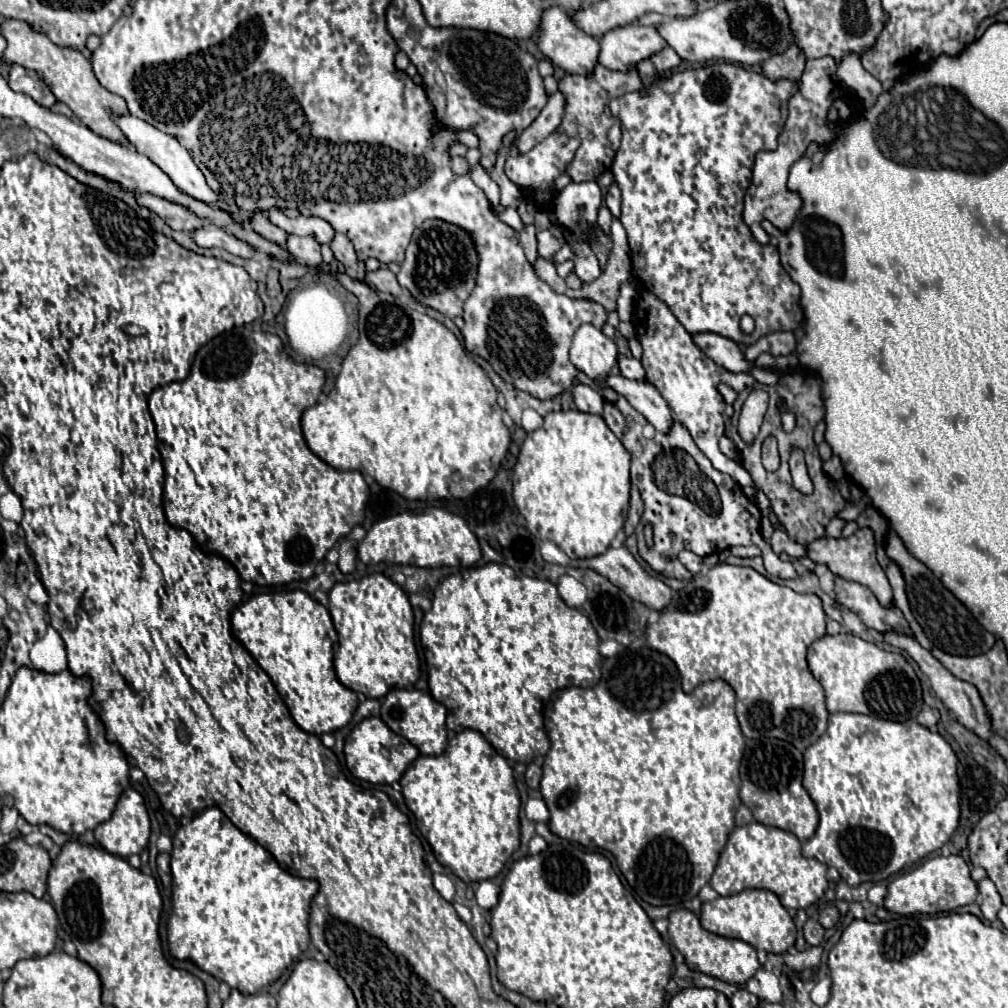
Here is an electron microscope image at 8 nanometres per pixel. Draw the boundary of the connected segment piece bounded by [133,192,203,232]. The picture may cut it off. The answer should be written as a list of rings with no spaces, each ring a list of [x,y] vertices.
[[[133,192],[133,196],[135,196],[139,206],[145,206],[151,212],[155,212],[173,230],[191,232],[193,228],[201,228],[203,226],[201,220],[197,220],[197,216],[189,216],[189,212],[185,212],[185,208],[181,208],[179,204],[169,204],[169,200],[161,200],[161,198],[151,196],[151,194]]]

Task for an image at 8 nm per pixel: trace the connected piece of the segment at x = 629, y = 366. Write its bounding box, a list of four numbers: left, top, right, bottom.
[617,354,645,380]

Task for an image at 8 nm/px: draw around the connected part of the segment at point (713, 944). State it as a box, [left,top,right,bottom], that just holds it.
[669,910,759,984]

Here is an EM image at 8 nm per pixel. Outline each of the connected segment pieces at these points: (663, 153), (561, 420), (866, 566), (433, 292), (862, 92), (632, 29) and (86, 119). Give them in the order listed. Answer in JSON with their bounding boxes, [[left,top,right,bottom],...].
[[609,62,803,346],[513,410,631,560],[807,528,895,608],[397,220,479,316],[837,52,883,108],[599,24,665,70],[1,20,127,144]]

